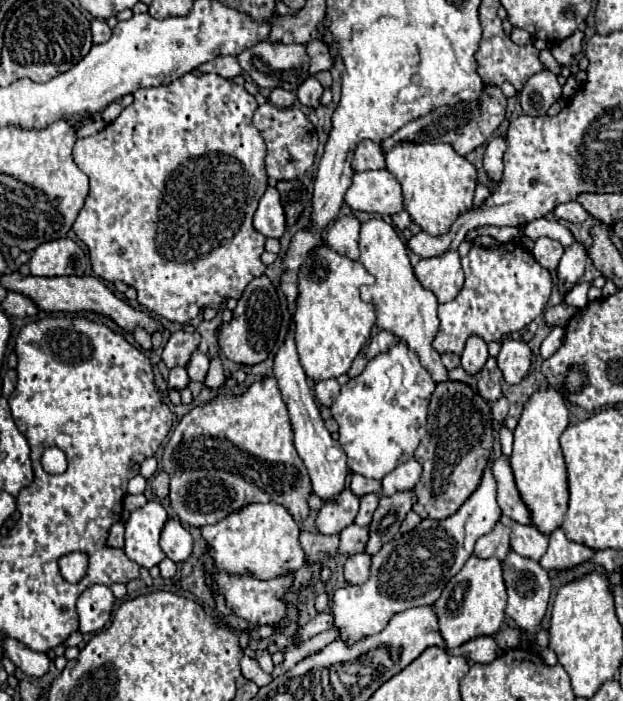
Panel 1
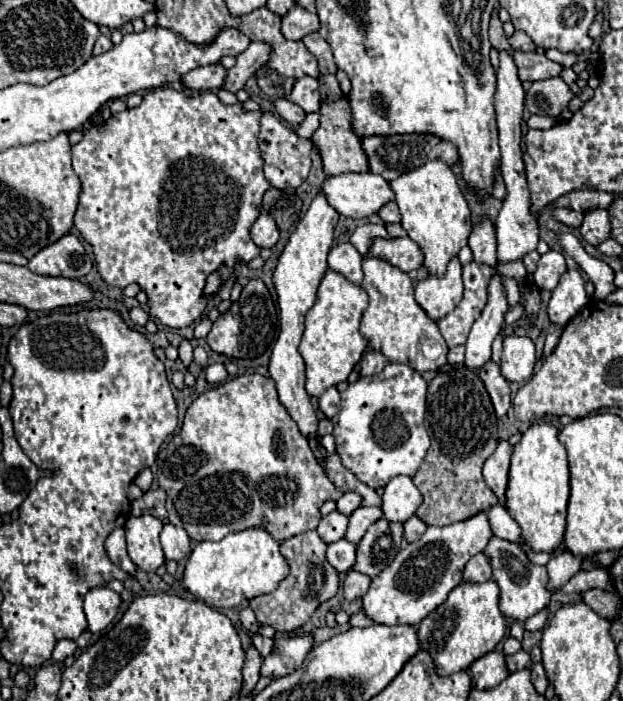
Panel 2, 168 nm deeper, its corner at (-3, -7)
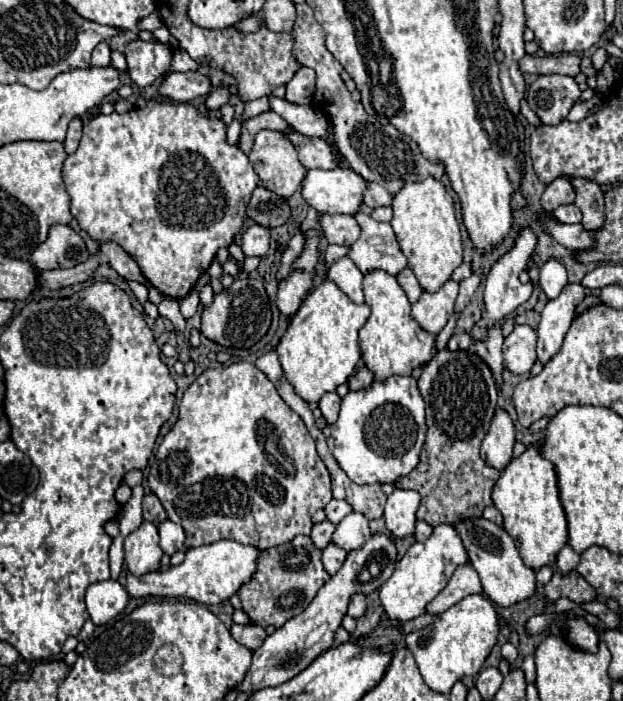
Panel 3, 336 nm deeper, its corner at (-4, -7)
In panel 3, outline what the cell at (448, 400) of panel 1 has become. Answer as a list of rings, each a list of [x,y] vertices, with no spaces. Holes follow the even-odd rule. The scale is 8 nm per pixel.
[[[444,348],[422,366],[418,390],[426,402],[426,442],[418,466],[410,474],[398,478],[396,486],[416,490],[422,496],[416,516],[430,526],[454,524],[462,518],[478,518],[482,516],[482,510],[492,504],[492,486],[502,474],[480,458],[480,442],[484,440],[492,412],[498,406],[494,374],[474,352],[452,352]]]

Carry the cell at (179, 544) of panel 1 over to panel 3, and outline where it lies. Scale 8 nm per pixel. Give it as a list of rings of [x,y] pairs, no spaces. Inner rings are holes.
[[[164,520],[158,526],[158,534],[160,534],[160,548],[166,554],[174,554],[176,550],[184,548],[184,530],[180,528],[180,524],[174,524],[172,520]]]

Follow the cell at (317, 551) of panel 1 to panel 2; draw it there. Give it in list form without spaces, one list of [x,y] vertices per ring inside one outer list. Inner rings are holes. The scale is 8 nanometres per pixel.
[[[315,530],[285,540],[281,544],[281,552],[291,564],[291,576],[287,576],[287,580],[283,580],[283,584],[279,584],[279,588],[273,594],[257,596],[255,600],[251,600],[251,608],[255,610],[259,624],[269,624],[279,632],[293,632],[307,624],[307,620],[311,618],[311,614],[319,604],[327,602],[337,594],[339,576],[335,568],[327,562],[325,558],[327,544],[319,538]]]

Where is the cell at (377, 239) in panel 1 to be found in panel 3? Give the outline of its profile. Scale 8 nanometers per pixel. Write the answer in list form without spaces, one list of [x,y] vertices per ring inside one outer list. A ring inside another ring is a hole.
[[[372,270],[364,276],[364,296],[370,306],[370,318],[360,330],[360,350],[366,368],[374,374],[374,380],[384,382],[386,378],[400,374],[410,376],[418,366],[424,366],[434,356],[436,336],[424,332],[410,316],[410,302],[404,290],[398,286],[396,278],[384,270]]]

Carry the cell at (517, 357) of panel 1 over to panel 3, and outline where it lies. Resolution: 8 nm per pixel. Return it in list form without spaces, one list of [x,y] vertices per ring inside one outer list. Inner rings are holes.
[[[518,324],[502,344],[504,366],[514,374],[528,374],[536,362],[536,332],[530,326]]]

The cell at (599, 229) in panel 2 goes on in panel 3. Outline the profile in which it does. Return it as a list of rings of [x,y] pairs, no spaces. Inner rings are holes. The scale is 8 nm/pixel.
[[[570,178],[574,190],[576,190],[576,206],[582,210],[582,226],[586,230],[600,228],[604,224],[604,192],[600,186],[586,178]]]

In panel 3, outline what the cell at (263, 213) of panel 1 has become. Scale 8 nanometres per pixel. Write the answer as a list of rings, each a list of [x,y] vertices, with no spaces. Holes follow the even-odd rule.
[[[250,224],[240,238],[240,248],[244,256],[264,256],[268,252],[268,242],[268,228],[260,228],[260,224]]]

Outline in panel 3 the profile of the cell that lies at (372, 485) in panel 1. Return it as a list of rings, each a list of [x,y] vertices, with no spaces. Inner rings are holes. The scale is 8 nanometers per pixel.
[[[332,498],[332,500],[326,504],[324,512],[326,512],[326,520],[330,520],[332,524],[338,524],[346,514],[352,512],[352,508],[350,508],[350,504],[348,504],[346,500],[336,500],[336,498]]]

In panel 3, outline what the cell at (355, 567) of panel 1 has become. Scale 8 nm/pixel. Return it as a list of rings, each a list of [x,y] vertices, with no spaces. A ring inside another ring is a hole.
[[[356,594],[356,596],[352,596],[348,614],[350,614],[354,620],[358,620],[360,616],[366,614],[366,596],[364,596],[364,594]]]

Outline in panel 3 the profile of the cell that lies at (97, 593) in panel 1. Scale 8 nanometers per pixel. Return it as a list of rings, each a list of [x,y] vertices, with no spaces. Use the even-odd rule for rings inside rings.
[[[102,580],[94,582],[86,590],[86,608],[90,614],[90,620],[100,626],[118,616],[128,604],[128,592],[126,588],[116,580]]]

